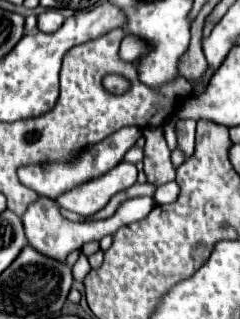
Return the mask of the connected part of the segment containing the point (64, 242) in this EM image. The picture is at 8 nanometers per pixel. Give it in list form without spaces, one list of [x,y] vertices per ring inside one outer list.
[[[143,196],[143,198],[131,198],[127,202],[121,202],[121,206],[115,210],[115,214],[110,218],[99,221],[85,221],[85,222],[71,222],[71,220],[65,220],[59,212],[59,206],[49,200],[49,198],[39,198],[35,204],[31,204],[27,208],[27,212],[23,214],[23,226],[25,226],[25,238],[29,242],[29,246],[33,246],[39,254],[47,256],[47,258],[53,258],[57,262],[65,262],[65,258],[73,252],[73,250],[79,250],[85,242],[89,240],[101,240],[106,235],[112,234],[117,228],[129,224],[129,222],[135,222],[135,220],[141,220],[145,218],[151,208],[155,206],[153,198],[149,196]]]

